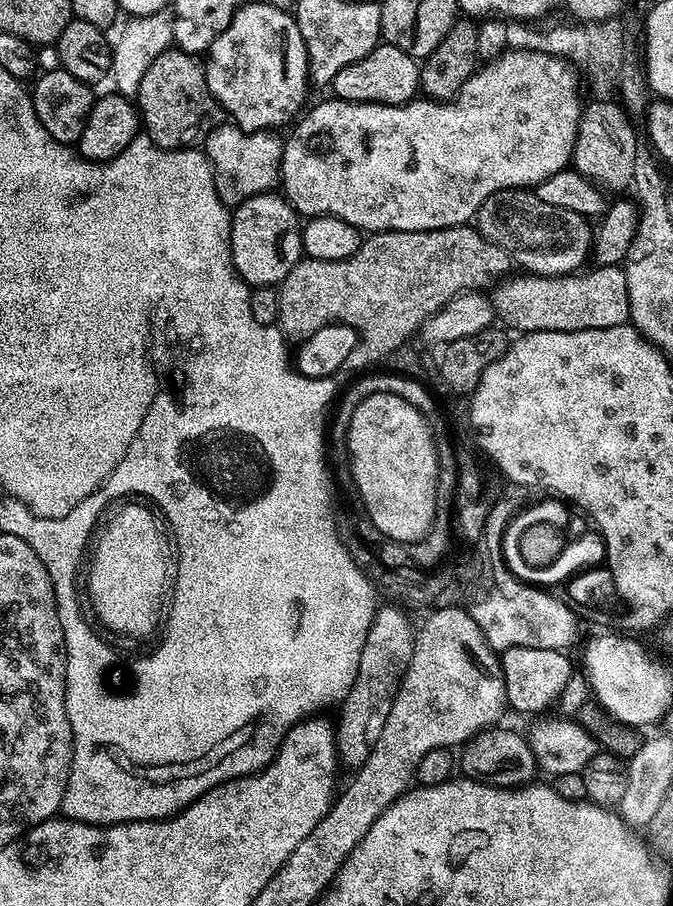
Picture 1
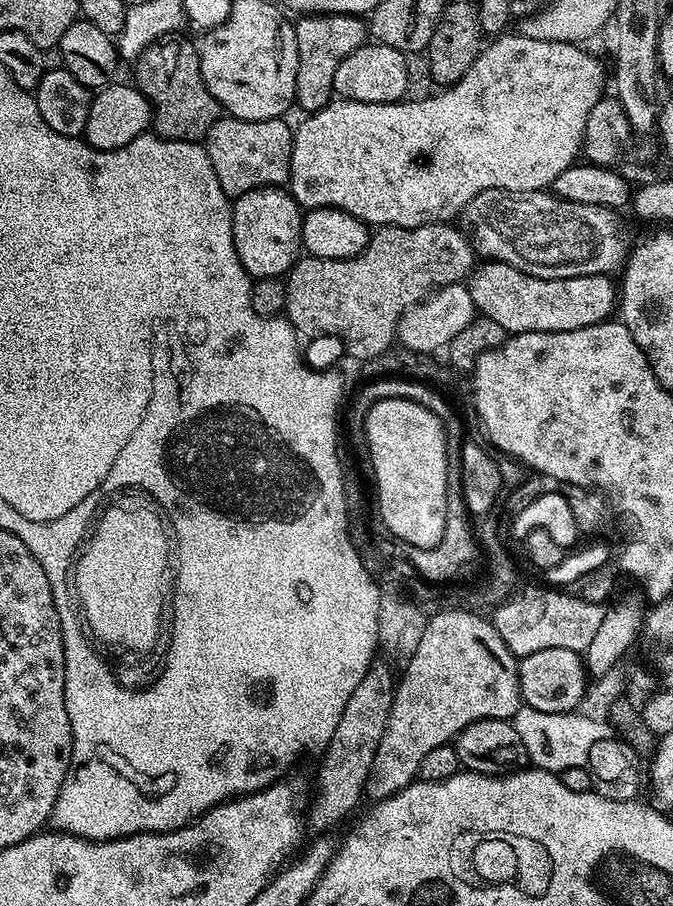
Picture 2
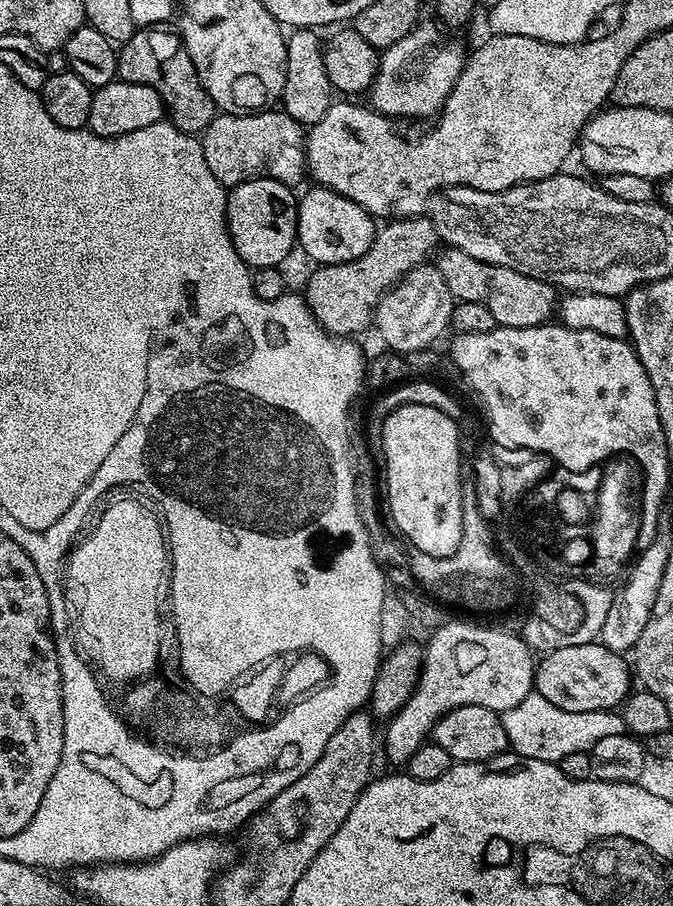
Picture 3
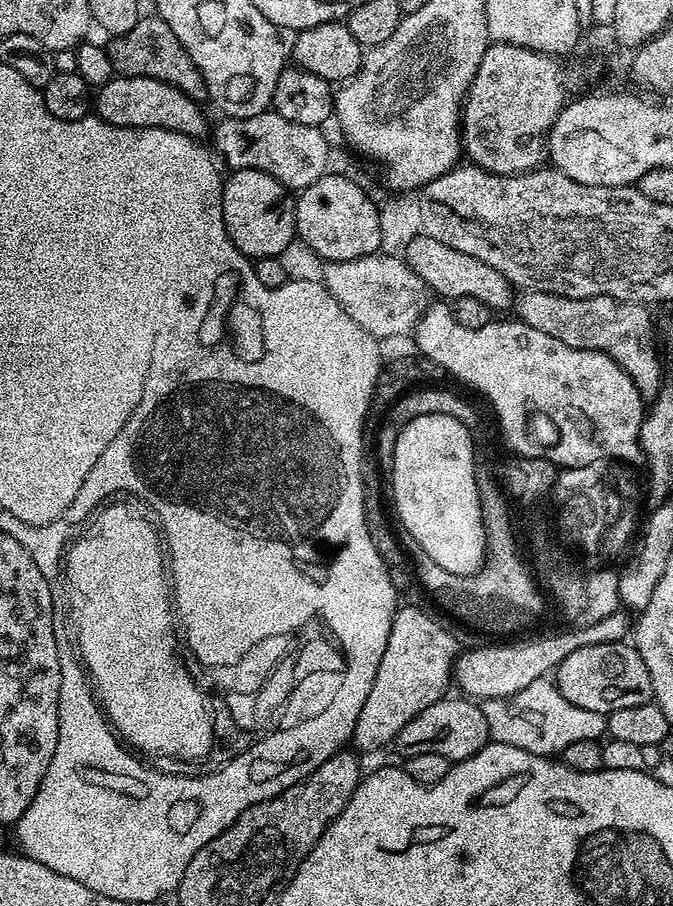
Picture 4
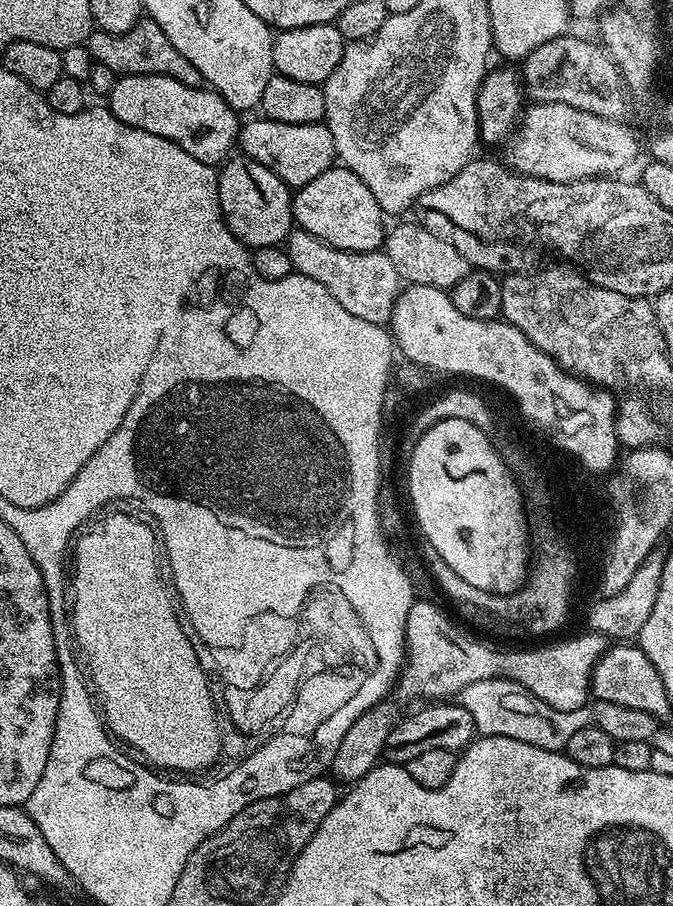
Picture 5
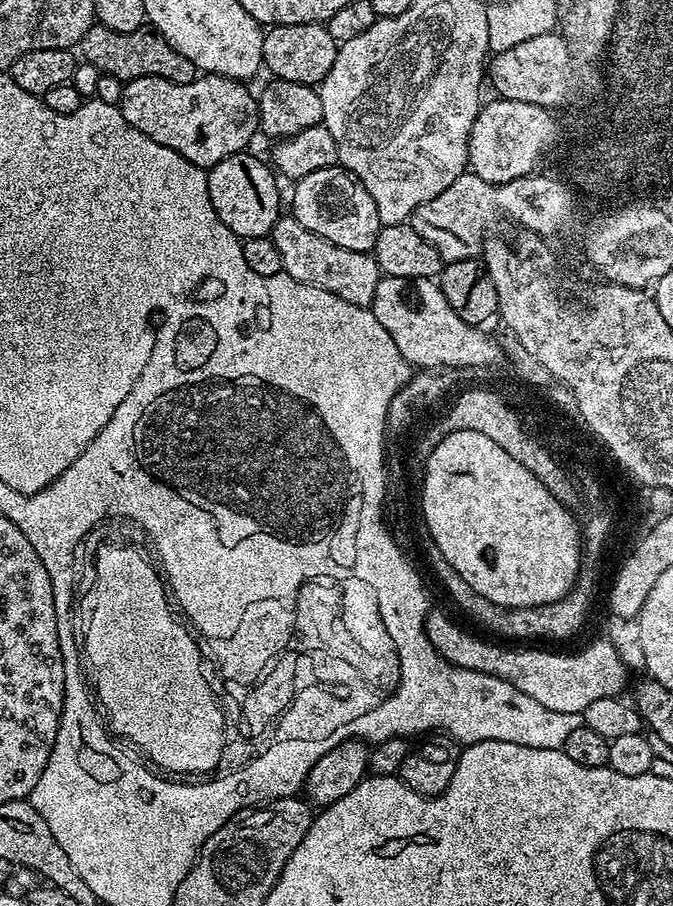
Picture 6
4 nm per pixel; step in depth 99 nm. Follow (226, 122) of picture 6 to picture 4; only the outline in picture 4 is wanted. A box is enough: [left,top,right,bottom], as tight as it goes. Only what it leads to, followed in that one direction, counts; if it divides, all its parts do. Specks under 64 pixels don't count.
[94,75,210,138]

